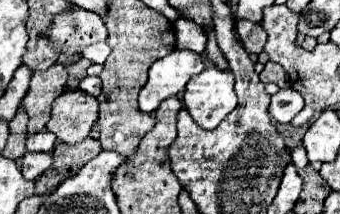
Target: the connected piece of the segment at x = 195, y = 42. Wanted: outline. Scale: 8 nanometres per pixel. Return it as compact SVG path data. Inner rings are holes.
M180 17L174 23L174 29L176 29L178 49L188 49L188 51L204 51L206 49L206 33L194 21Z

